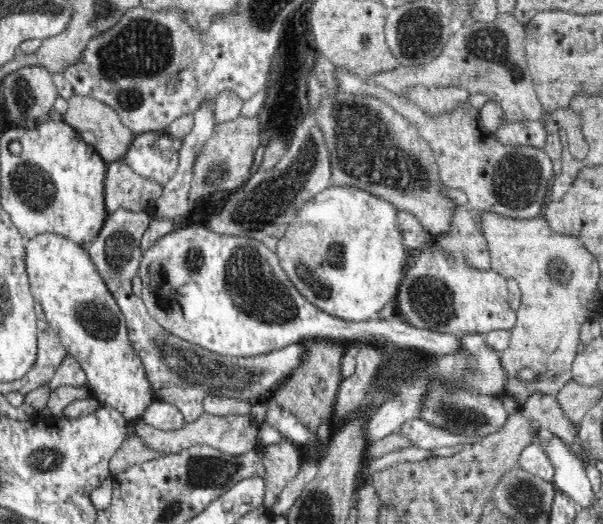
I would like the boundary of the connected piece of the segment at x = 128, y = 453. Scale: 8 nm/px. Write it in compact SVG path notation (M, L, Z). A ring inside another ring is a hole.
M129 434L109 461L109 470L114 476L133 465L163 457L166 457L165 453L150 449L137 434Z

